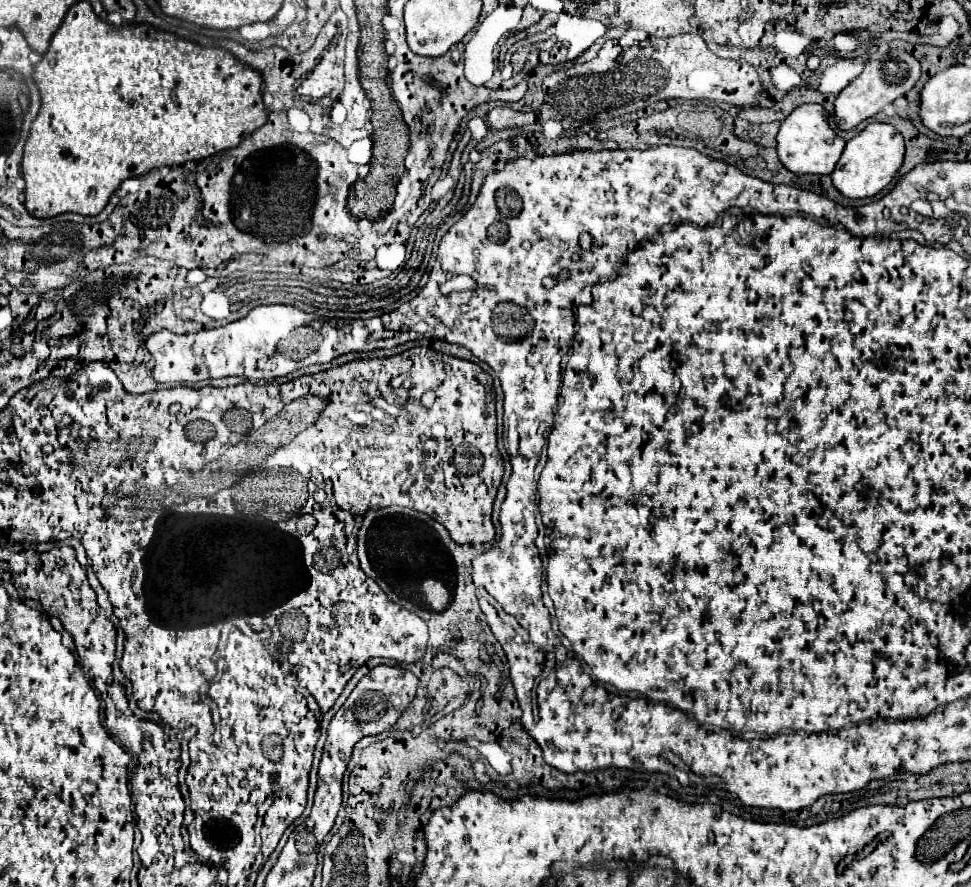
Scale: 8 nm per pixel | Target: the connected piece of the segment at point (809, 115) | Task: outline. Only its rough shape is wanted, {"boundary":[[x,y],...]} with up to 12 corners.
{"boundary":[[802,104],[776,136],[796,174],[832,174],[846,140],[820,104]]}

